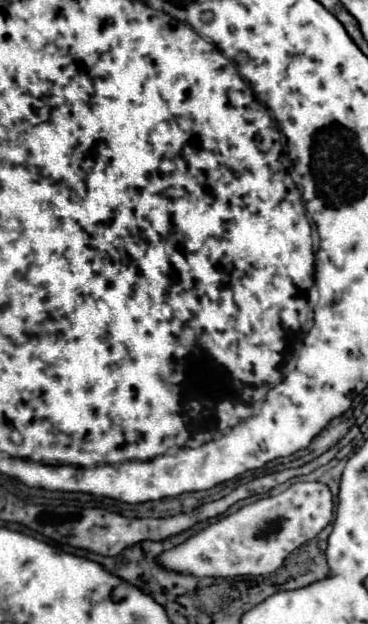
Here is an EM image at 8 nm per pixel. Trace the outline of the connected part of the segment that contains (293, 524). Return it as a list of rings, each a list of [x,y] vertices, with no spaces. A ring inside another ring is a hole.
[[[295,483],[287,491],[259,499],[243,509],[221,517],[185,543],[165,551],[159,559],[171,571],[191,573],[197,577],[237,577],[269,575],[277,571],[285,557],[313,539],[333,519],[333,497],[323,483]]]

